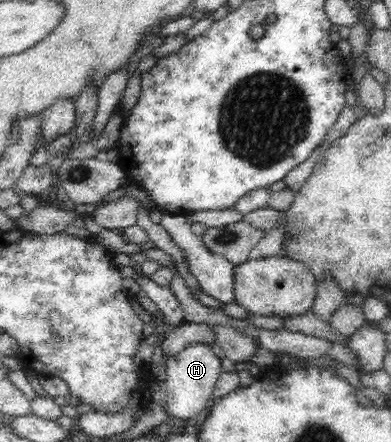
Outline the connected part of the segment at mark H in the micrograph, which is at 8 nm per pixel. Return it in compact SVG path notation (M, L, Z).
M194 343L186 347L167 362L166 393L170 415L177 420L184 420L193 426L205 415L214 400L213 389L220 377L221 359L206 344Z

